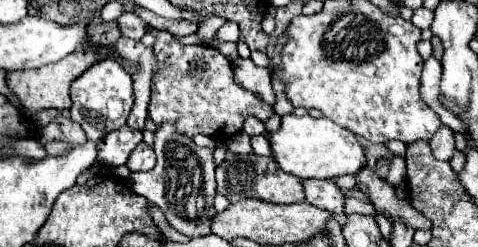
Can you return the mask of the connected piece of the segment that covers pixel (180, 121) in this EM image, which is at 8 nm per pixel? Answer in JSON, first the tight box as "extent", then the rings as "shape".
{"extent":[148,26,274,138],"shape":[[[148,26],[148,32],[156,36],[154,56],[158,70],[152,78],[152,100],[148,114],[156,126],[172,122],[184,136],[206,134],[210,138],[232,136],[242,130],[248,116],[256,116],[266,122],[274,110],[252,92],[236,86],[232,80],[232,64],[216,50],[208,46],[184,46],[170,32],[162,32]]]}

